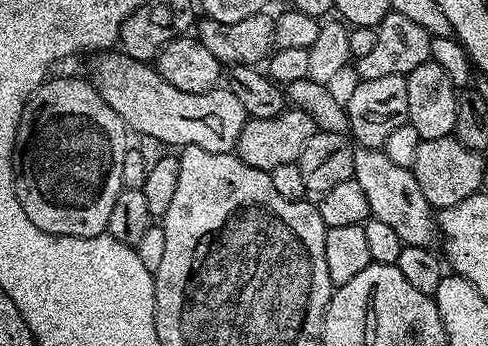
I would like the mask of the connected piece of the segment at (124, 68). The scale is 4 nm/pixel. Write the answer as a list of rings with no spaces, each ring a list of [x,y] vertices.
[[[122,51],[100,52],[94,61],[93,84],[96,91],[109,107],[113,107],[113,111],[117,111],[132,134],[139,137],[153,135],[153,139],[161,139],[168,147],[192,145],[214,153],[234,150],[241,129],[249,118],[230,88],[216,87],[207,93],[177,91],[173,83],[165,83],[158,68],[133,59]]]

